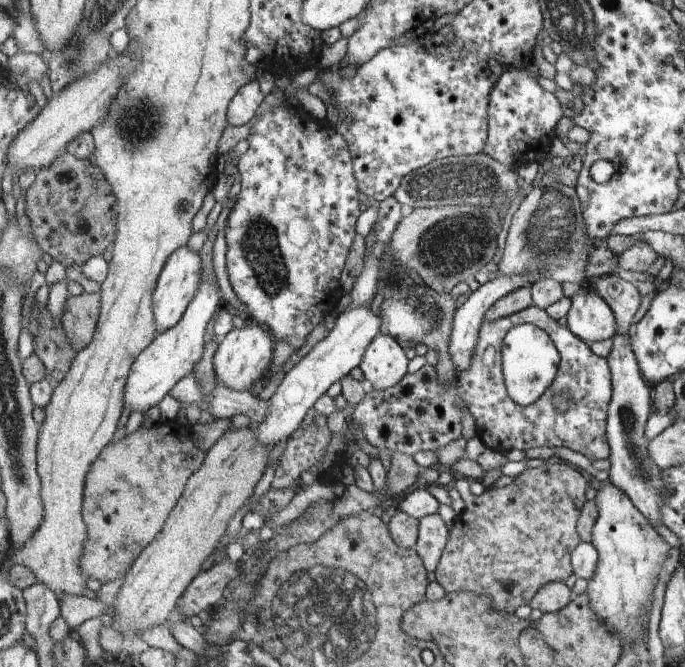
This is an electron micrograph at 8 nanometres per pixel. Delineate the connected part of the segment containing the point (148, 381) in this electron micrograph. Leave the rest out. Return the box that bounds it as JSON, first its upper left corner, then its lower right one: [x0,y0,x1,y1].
[124,263,224,413]

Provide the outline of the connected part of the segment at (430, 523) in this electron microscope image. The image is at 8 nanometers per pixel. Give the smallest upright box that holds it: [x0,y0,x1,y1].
[417,513,449,572]

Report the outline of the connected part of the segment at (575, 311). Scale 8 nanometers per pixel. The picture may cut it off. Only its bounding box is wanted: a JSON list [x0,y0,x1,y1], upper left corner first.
[566,287,616,344]

